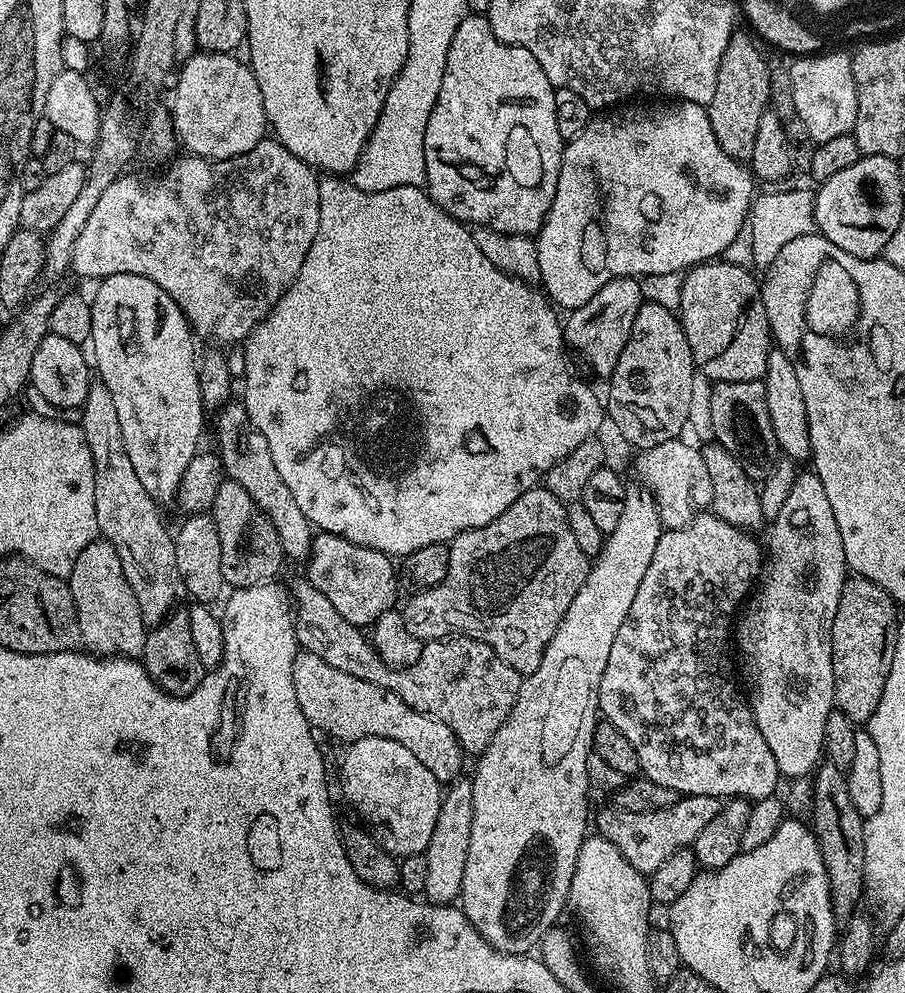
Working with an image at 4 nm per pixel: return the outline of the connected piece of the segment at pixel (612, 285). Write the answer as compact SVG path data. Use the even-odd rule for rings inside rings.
M623 276L617 280L606 282L586 306L578 306L567 313L563 321L564 338L569 349L572 348L604 378L614 374L614 366L618 366L618 357L622 354L622 346L630 338L630 326L634 326L634 318L642 303L640 280L631 276Z

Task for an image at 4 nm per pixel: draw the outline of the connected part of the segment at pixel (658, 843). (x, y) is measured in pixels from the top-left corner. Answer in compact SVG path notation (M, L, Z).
M684 796L677 799L674 806L666 806L666 810L653 812L627 812L615 806L604 808L595 813L594 828L599 835L604 836L618 850L622 850L622 858L630 862L636 870L651 874L674 854L683 848L691 848L692 844L702 834L702 830L720 813L721 797L718 796Z

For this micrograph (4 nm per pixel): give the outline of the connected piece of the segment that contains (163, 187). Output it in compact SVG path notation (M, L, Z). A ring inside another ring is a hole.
M265 138L254 146L254 150L246 150L246 154L232 156L228 160L202 160L198 156L185 155L185 160L177 159L167 165L168 172L160 176L153 184L148 184L143 188L140 180L136 176L121 174L117 176L106 190L102 190L102 198L94 205L94 210L90 210L90 216L86 218L86 224L82 226L82 232L78 234L78 242L74 242L74 254L72 255L73 273L80 276L96 276L103 278L114 274L138 274L148 276L182 310L182 314L188 319L193 333L197 337L205 336L208 340L213 340L213 345L236 344L248 339L253 330L268 317L268 312L279 302L282 294L296 280L298 270L302 270L302 262L310 254L310 246L314 242L314 234L318 234L318 222L320 221L320 180L317 173L308 164L303 164L286 146L282 146L275 138Z

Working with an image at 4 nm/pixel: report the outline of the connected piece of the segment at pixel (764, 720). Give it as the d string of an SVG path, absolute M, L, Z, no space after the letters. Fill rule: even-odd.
M801 471L797 475L794 487L790 489L790 495L786 497L786 503L782 506L778 518L770 521L769 528L772 529L768 532L768 544L766 540L766 567L762 572L764 589L760 593L757 591L747 601L746 607L743 609L743 612L745 611L744 617L742 617L742 612L734 628L734 644L735 647L736 644L740 647L740 660L744 663L744 672L748 675L749 686L752 687L752 696L750 692L752 713L756 719L758 730L762 730L762 738L766 738L771 763L774 765L775 771L777 768L784 776L798 776L794 778L804 778L807 772L808 775L815 773L819 758L824 756L825 722L829 714L834 711L836 702L836 691L834 690L836 679L834 678L834 666L832 665L832 627L834 626L834 614L838 614L838 598L842 598L842 586L846 579L845 573L849 571L846 554L842 550L842 534L838 534L838 522L834 518L834 509L830 506L830 501L826 499L826 490L820 479L817 478L815 471L807 471Z

